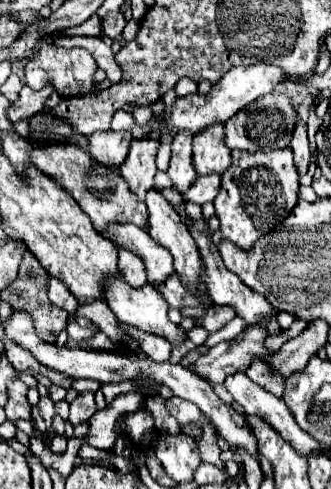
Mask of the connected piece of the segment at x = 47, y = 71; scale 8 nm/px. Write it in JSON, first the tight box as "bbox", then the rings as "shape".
{"bbox":[25,43,97,95],"shape":[[[43,43],[33,59],[27,61],[25,65],[25,83],[31,89],[41,89],[45,83],[53,83],[57,93],[69,93],[71,95],[87,95],[91,93],[95,81],[93,81],[93,73],[97,69],[95,59],[89,55],[89,51],[81,49],[81,47],[73,47],[73,49],[65,49],[65,47],[57,47],[55,43]]]}

